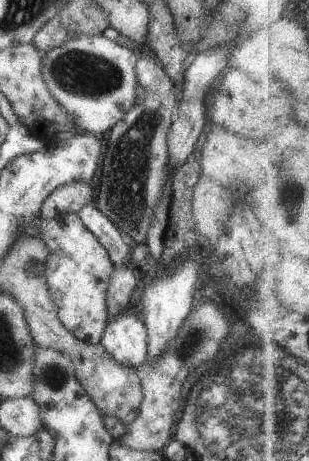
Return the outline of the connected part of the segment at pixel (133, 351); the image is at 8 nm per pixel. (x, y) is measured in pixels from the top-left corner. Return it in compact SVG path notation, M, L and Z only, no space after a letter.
M124 311L106 322L99 343L112 359L136 370L145 362L146 341L144 323Z

